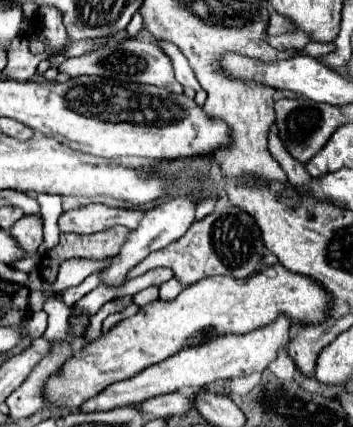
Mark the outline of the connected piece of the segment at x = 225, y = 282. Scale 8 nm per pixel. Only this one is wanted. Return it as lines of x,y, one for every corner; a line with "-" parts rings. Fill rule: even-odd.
282,264
260,266
254,274
250,274
248,278
242,278
242,280
234,278
234,276
210,276
210,278
204,278
200,282
186,286
174,300
166,302
166,300
158,298
158,300
142,306
134,316
124,318
112,330
102,334
98,340
88,342
80,352
76,352
72,358
68,358
64,362
64,366
60,368
58,374
54,374
46,380
42,394
44,394
46,404
50,404
52,408
76,410
76,408
80,408
80,404
84,400
96,396
106,386
110,386
118,380
136,376
144,368
166,360
170,354
178,352
180,348
202,344
202,342
212,340
214,336
222,336
222,334
252,332
264,324
270,324
272,320
276,320
276,316
282,312
286,312
292,320
298,320
298,322
322,322
328,316
328,308
330,308
330,296
326,294
326,290
322,290
310,278
288,272
286,268
282,268

